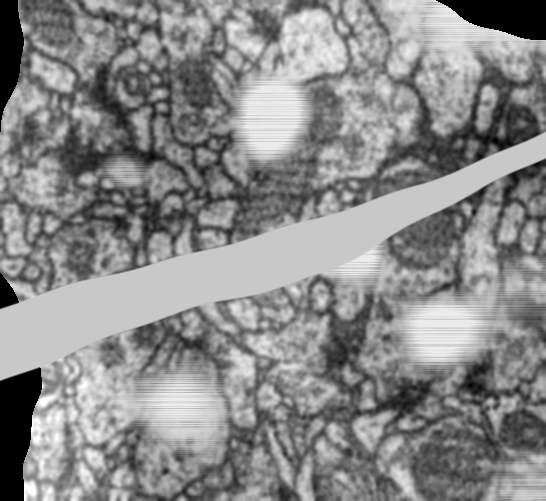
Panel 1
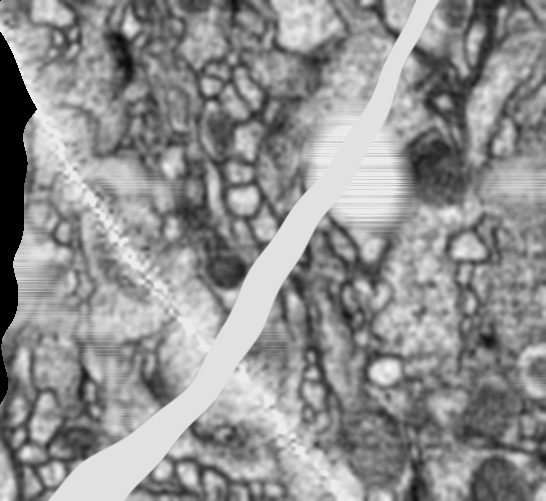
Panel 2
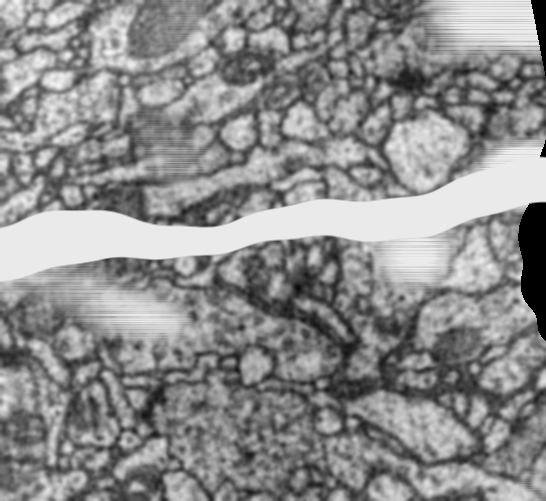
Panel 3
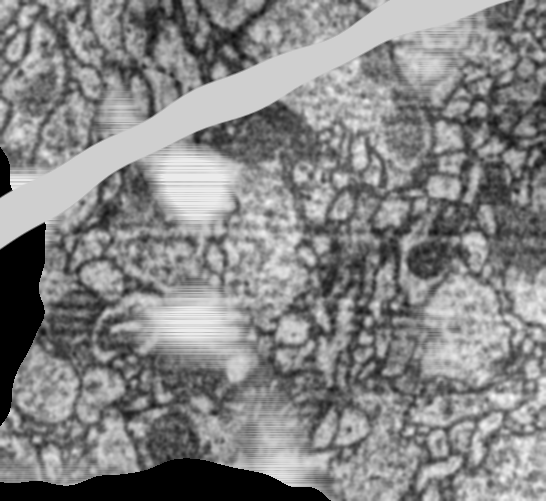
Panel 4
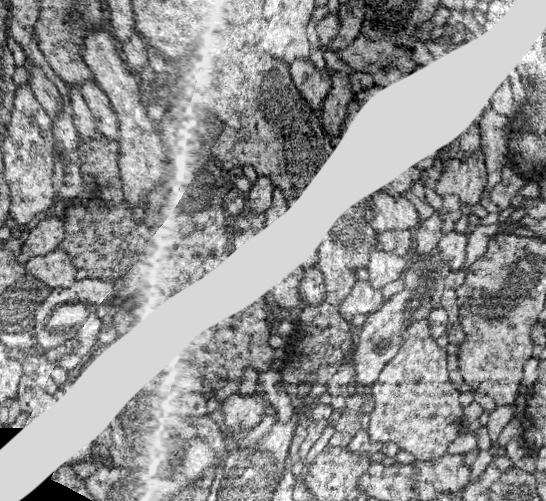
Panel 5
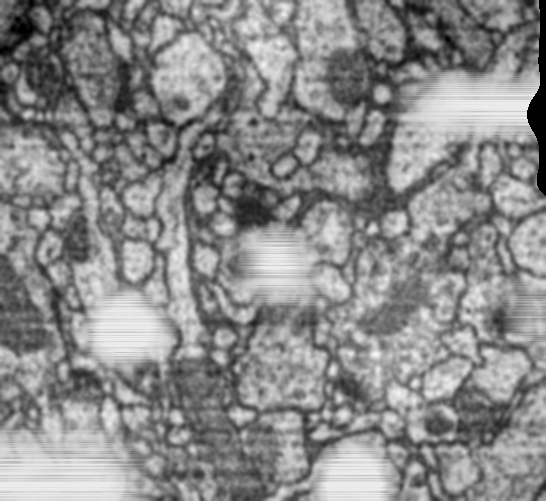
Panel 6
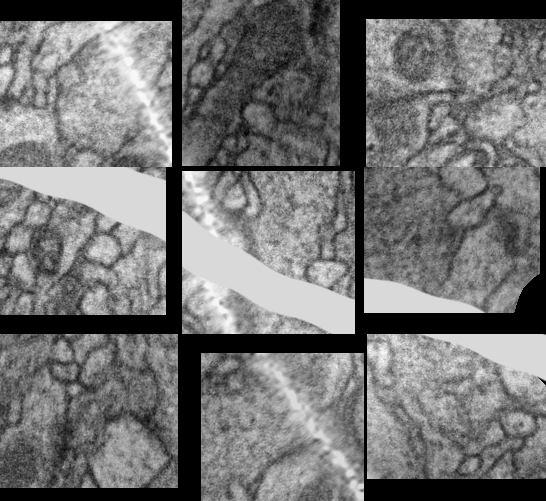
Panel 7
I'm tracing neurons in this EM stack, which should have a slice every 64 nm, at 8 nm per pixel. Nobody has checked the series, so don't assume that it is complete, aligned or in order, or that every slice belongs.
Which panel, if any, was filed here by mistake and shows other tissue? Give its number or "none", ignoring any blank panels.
none

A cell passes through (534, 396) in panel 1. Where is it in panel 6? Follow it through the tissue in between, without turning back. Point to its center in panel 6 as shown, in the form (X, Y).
(442, 383)

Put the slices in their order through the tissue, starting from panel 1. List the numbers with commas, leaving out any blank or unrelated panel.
1, 5, 4, 2, 7, 3, 6

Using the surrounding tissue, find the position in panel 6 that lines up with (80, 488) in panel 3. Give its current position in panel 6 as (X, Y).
(424, 477)

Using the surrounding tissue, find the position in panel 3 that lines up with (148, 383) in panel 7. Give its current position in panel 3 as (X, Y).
(357, 170)

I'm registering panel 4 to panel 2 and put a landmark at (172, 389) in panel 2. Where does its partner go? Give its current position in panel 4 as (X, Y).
(491, 363)

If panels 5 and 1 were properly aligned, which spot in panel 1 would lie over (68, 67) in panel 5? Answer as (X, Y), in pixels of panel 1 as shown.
(532, 197)

